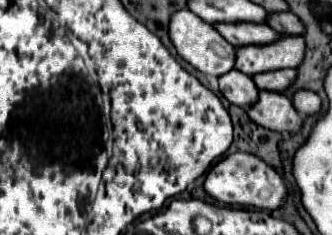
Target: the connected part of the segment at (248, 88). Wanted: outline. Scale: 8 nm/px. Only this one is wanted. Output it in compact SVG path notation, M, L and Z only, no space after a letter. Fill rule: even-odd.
M231 70L223 76L219 76L219 88L229 102L233 102L241 108L251 106L257 100L257 92L259 92L255 82L251 80L251 76L243 76L243 72L239 72L239 70Z

